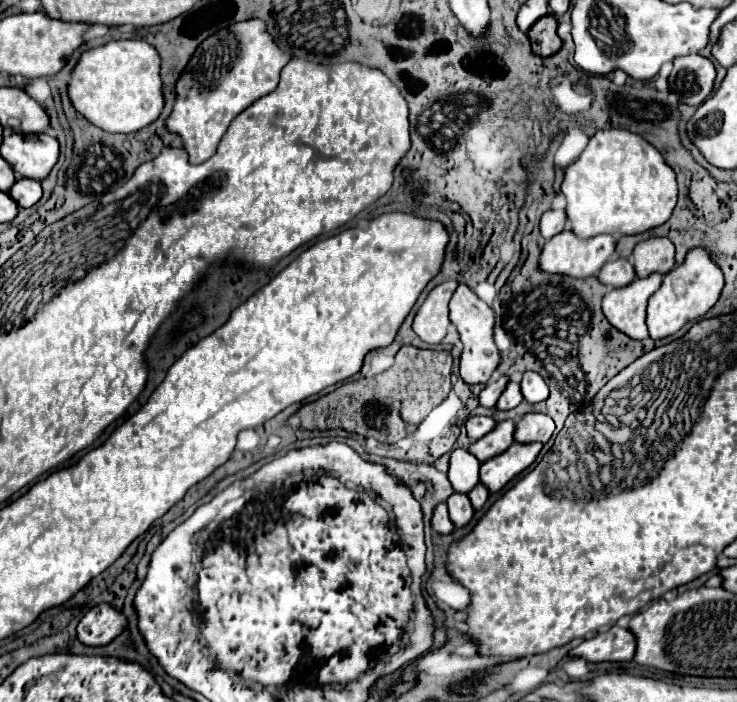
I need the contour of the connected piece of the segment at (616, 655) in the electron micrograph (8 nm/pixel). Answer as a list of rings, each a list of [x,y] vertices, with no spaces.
[[[616,624],[616,626],[608,628],[606,632],[600,632],[594,638],[584,640],[580,646],[572,648],[570,656],[580,656],[580,658],[586,658],[588,662],[628,662],[634,658],[634,652],[636,652],[634,634],[628,628],[620,628]]]

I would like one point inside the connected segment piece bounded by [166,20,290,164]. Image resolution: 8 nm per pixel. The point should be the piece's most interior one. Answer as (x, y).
(236, 66)

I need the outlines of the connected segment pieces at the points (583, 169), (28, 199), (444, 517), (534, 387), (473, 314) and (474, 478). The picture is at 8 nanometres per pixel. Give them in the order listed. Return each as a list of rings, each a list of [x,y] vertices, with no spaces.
[[[602,128],[590,138],[580,158],[566,166],[562,194],[568,202],[568,228],[580,238],[590,238],[596,234],[638,234],[660,226],[670,218],[678,198],[678,184],[676,172],[666,164],[662,152],[654,148],[646,138],[624,128]]]
[[[20,178],[20,180],[14,184],[14,190],[10,190],[8,194],[18,202],[18,206],[30,208],[30,206],[34,206],[34,204],[42,198],[42,186],[40,186],[40,182],[36,182],[36,180]]]
[[[440,504],[436,510],[434,510],[434,516],[432,516],[432,528],[434,532],[438,534],[452,534],[454,532],[454,524],[452,520],[448,518],[448,510],[446,510],[446,504]]]
[[[524,372],[522,376],[522,396],[530,402],[542,402],[548,398],[548,386],[538,372]]]
[[[458,284],[452,300],[450,300],[450,322],[458,328],[460,340],[464,344],[460,356],[460,376],[468,384],[486,384],[490,374],[496,370],[500,362],[500,352],[492,340],[492,326],[494,326],[494,312],[492,308],[480,300],[466,284]]]
[[[454,450],[450,456],[450,470],[448,470],[448,480],[452,482],[452,488],[460,494],[468,494],[474,484],[478,484],[478,468],[480,462],[476,456],[472,456],[468,450]]]

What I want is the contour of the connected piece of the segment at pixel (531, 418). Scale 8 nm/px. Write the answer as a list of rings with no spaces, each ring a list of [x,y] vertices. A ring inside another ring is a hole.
[[[524,414],[522,420],[516,424],[514,440],[520,444],[530,444],[530,442],[548,442],[554,432],[554,420],[546,414]]]

